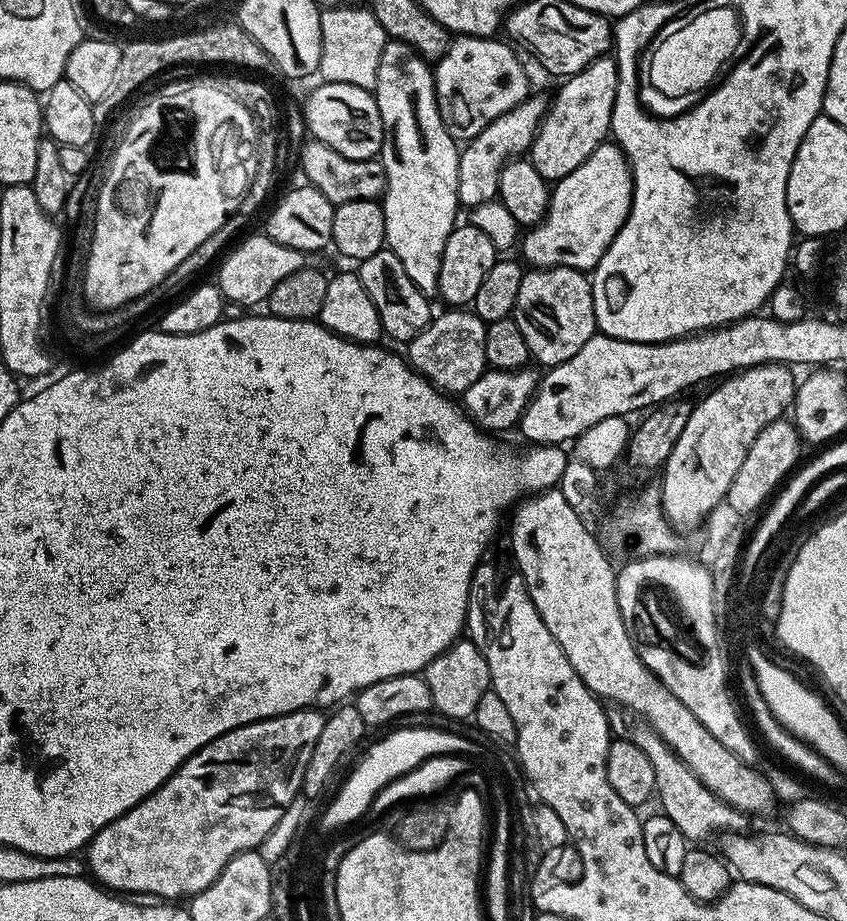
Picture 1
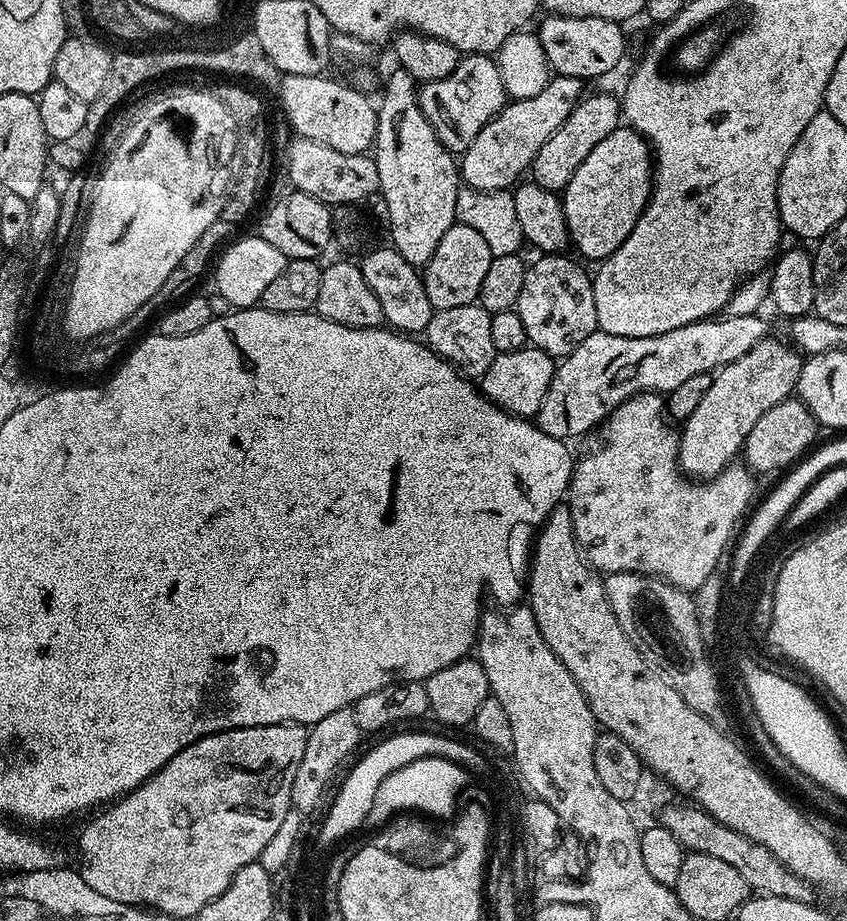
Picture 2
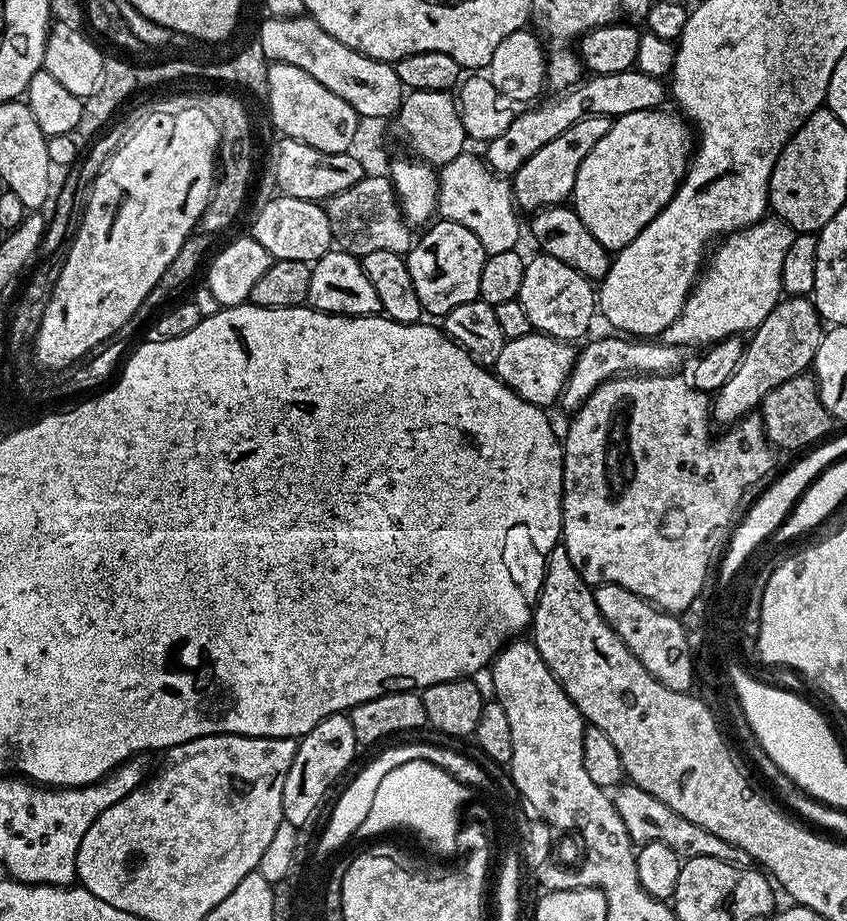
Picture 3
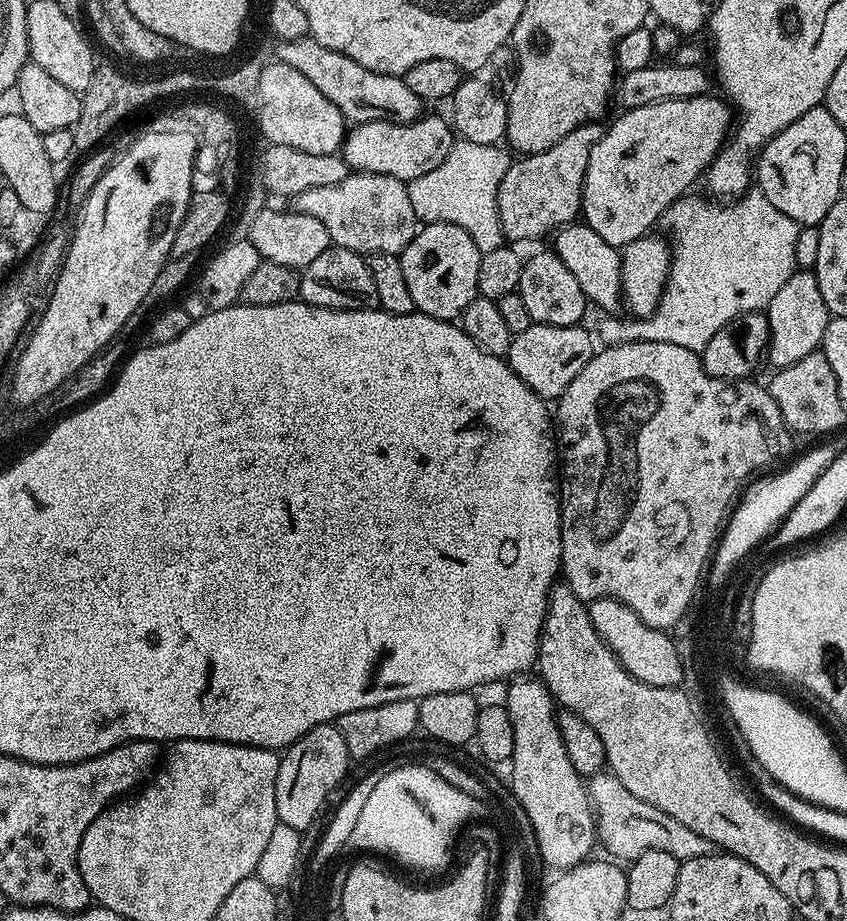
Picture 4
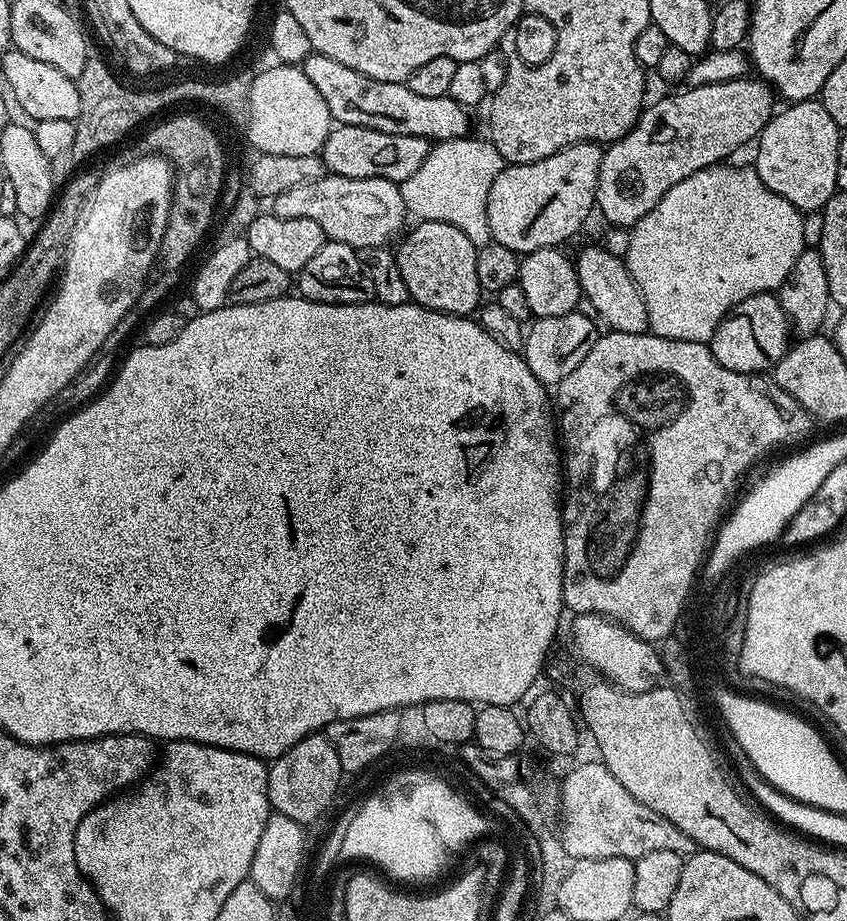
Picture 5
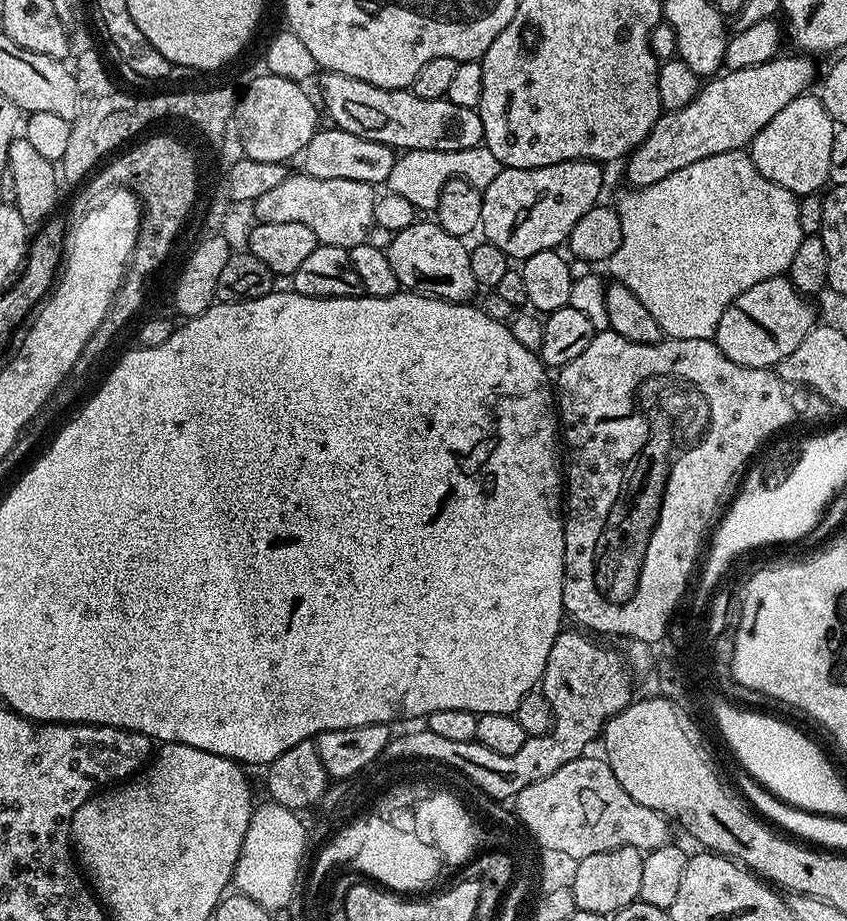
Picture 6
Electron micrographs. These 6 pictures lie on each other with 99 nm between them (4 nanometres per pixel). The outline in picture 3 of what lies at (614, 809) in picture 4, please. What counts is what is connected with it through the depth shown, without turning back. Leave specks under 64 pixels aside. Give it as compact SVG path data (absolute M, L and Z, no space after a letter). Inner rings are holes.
M624 782L615 789L614 799L616 809L630 834L633 845L649 844L650 842L666 842L670 850L674 850L684 860L690 858L718 858L722 862L737 864L743 868L749 867L753 863L750 854L746 850L730 846L730 842L718 838L718 834L710 834L710 830L702 830L694 822L687 818L682 818L682 814L674 814L666 802L658 802L654 794L646 794L638 785L631 782Z

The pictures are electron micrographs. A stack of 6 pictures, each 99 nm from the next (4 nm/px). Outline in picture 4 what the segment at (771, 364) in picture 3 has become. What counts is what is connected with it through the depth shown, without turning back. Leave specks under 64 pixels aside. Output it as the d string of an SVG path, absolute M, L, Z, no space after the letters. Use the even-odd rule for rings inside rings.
M797 270L790 274L790 278L786 278L786 282L778 289L778 294L774 294L774 298L770 298L766 309L768 317L768 347L766 349L766 360L773 365L773 369L779 370L790 366L794 362L799 362L802 358L806 358L806 354L817 351L823 345L824 335L826 334L826 326L830 319L826 310L826 302L822 302L822 290L818 290L818 278L815 271Z

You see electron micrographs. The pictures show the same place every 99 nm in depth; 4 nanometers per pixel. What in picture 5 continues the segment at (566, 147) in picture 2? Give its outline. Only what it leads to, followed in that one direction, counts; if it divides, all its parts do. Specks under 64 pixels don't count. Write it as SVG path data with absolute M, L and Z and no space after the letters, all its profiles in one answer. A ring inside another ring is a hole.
M571 144L569 148L558 150L558 154L550 154L550 158L542 158L538 162L508 164L498 178L494 178L494 186L490 186L490 198L486 202L486 218L490 218L493 241L518 254L564 246L596 208L596 187L603 157L601 145Z

